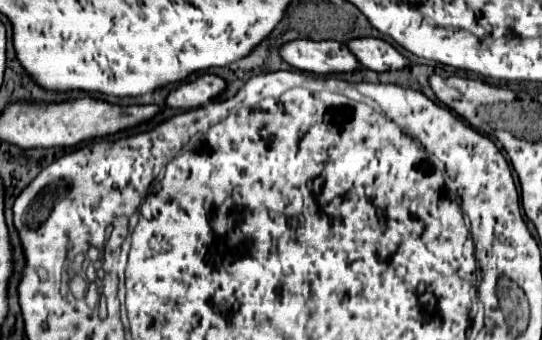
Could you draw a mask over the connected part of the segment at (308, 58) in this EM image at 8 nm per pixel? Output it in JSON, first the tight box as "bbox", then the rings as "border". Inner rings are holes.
{"bbox":[280,39,362,75],"border":[[[300,39],[296,43],[288,43],[280,49],[282,59],[296,67],[298,71],[330,75],[330,73],[354,73],[360,71],[362,65],[348,49],[348,45],[338,41],[310,41]]]}

